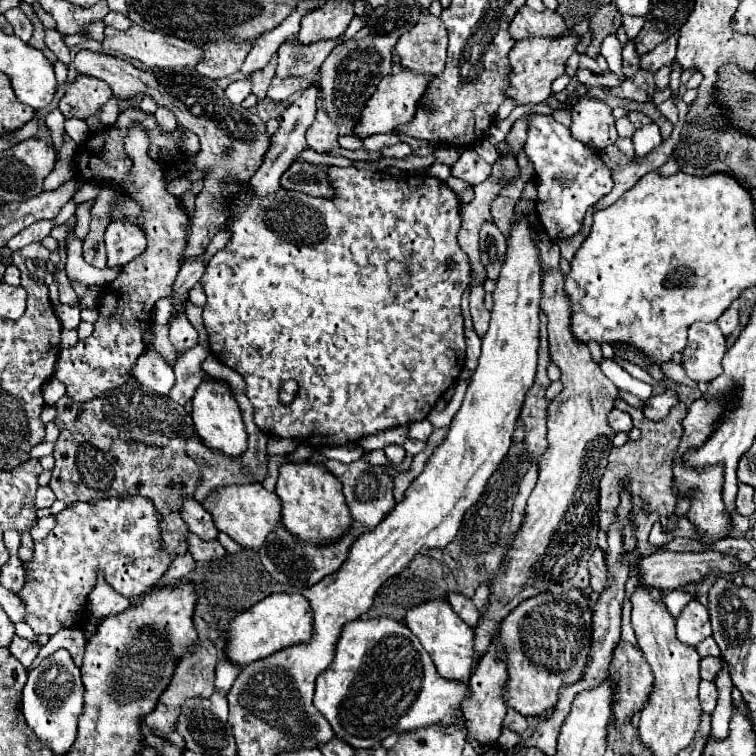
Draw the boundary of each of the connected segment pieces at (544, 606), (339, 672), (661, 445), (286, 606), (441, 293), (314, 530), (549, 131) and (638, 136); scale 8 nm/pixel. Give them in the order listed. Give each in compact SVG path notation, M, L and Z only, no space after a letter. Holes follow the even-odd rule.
M570 590L566 594L538 594L528 602L522 602L504 622L500 624L498 636L498 658L506 662L508 680L504 684L504 702L520 712L522 716L540 716L552 710L558 698L560 686L580 680L588 662L588 646L592 640L592 612L582 590Z
M370 618L370 620L352 620L344 626L340 640L336 644L334 664L330 664L316 678L314 706L326 716L334 734L348 742L352 748L372 748L378 740L394 732L416 730L430 724L462 722L460 702L468 696L468 686L456 680L442 678L436 672L436 666L428 652L422 648L420 640L400 622L392 618Z
M621 398L615 401L614 407L631 415L635 427L641 431L641 438L636 442L626 442L620 448L612 448L612 464L608 464L600 482L600 510L598 510L600 528L608 530L608 526L614 522L614 512L616 504L620 504L620 486L624 484L624 478L630 478L628 488L632 492L632 502L634 502L632 514L636 514L642 506L648 512L670 518L676 512L676 496L672 494L672 454L682 434L682 420L686 414L686 406L678 402L668 412L666 420L660 422L646 420L642 410L630 407Z
M270 594L260 600L256 606L234 616L226 628L226 650L224 656L228 662L236 666L250 664L260 660L284 646L292 646L296 642L308 642L312 634L312 610L304 604L302 594Z
M331 166L328 175L335 191L332 200L312 198L284 188L276 194L256 196L250 194L250 186L246 182L242 182L242 186L238 186L240 190L228 198L230 208L224 228L230 234L230 240L224 250L210 260L202 276L202 286L208 298L204 306L204 326L208 332L210 352L244 378L246 394L256 410L254 422L262 432L280 438L298 438L310 446L348 446L356 444L362 436L424 420L438 398L456 382L466 356L460 298L470 282L470 266L468 256L456 242L460 228L460 202L438 178L416 174L402 174L394 178L388 172L374 172L355 166ZM286 378L294 378L298 382L296 402L288 406L278 402L278 390Z
M286 462L278 468L276 496L282 502L282 522L296 538L336 538L340 530L352 526L350 510L344 502L342 484L338 478L324 466L312 462Z
M534 114L528 126L528 140L524 144L526 158L534 164L534 184L538 188L536 210L544 232L552 240L564 240L580 232L584 214L602 196L612 190L612 174L604 166L600 154L580 140L574 140L570 128L558 124L552 116Z
M654 122L648 124L648 126L643 126L642 128L637 129L633 134L632 141L635 155L642 158L662 142L660 128L658 128Z

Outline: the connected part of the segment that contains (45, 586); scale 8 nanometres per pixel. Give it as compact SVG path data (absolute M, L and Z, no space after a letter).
M126 496L66 506L60 514L56 514L56 526L50 530L50 534L44 540L34 542L32 558L22 562L26 570L26 584L20 592L16 592L16 596L26 608L24 622L34 630L36 636L54 636L62 628L82 628L86 622L86 612L82 606L88 604L88 594L96 586L94 568L104 572L104 580L118 594L132 600L148 592L168 570L170 562L172 558L168 558L168 554L160 554L160 514L156 514L156 508L146 498Z

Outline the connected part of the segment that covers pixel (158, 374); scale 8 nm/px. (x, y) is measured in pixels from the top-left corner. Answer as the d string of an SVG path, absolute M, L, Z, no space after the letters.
M152 350L140 354L136 364L128 370L128 376L158 394L168 394L174 386L174 370L164 362L158 352Z

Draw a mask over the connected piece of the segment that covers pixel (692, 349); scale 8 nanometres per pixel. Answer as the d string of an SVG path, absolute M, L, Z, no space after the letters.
M696 322L688 330L688 344L682 354L684 370L694 382L712 382L722 372L722 356L726 354L726 338L716 322Z

